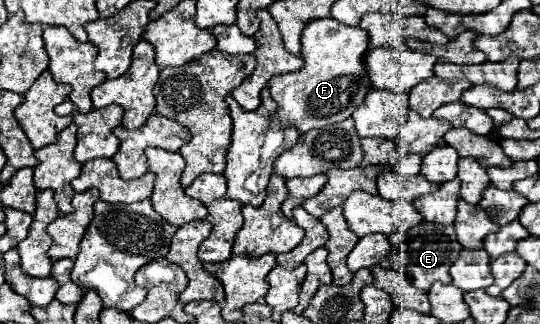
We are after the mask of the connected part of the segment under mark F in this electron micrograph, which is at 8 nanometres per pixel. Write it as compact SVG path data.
M321 18L321 20L311 20L303 34L301 34L301 58L303 58L303 68L293 72L293 74L279 74L269 80L269 90L273 100L277 102L277 114L281 116L283 128L293 126L299 132L307 132L311 128L325 128L329 124L343 122L349 118L365 100L367 92L371 90L369 76L363 66L365 52L369 50L369 36L365 30L359 26L345 26L333 18Z

